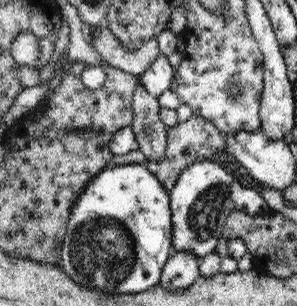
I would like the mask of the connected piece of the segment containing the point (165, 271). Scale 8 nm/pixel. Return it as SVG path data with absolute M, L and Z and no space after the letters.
M185 250L173 251L162 267L160 286L166 286L168 290L186 290L186 286L194 284L201 276L197 264L197 254Z

